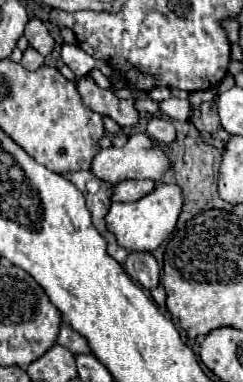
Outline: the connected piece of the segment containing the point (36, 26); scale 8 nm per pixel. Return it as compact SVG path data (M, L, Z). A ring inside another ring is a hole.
M31 19L25 27L25 37L33 49L37 49L41 55L49 55L53 51L53 37L49 35L47 27L39 19Z

